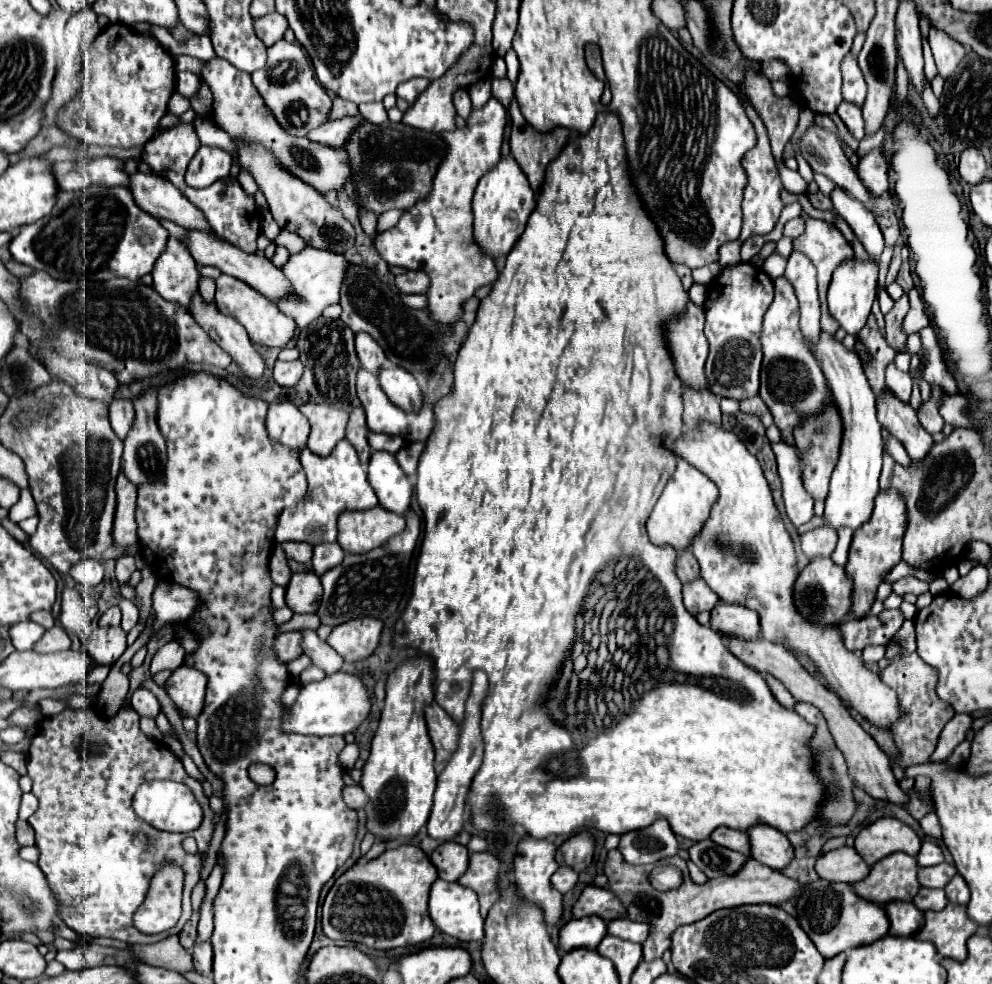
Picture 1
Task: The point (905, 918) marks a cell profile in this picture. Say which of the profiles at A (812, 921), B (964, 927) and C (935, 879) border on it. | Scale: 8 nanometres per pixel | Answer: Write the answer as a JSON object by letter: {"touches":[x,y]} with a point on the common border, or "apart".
{"A":{"touches":[887,917]},"B":{"touches":[922,925]},"C":"apart"}

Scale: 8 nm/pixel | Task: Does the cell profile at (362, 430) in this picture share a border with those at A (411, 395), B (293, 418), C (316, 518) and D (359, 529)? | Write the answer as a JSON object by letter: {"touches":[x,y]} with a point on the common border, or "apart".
{"A":"apart","B":"apart","C":{"touches":[356,453]},"D":"apart"}

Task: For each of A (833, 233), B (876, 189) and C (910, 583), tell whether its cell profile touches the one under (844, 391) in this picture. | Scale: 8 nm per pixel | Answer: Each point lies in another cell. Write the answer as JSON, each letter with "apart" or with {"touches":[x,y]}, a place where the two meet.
{"A":{"touches":[827,331]},"B":"apart","C":"apart"}

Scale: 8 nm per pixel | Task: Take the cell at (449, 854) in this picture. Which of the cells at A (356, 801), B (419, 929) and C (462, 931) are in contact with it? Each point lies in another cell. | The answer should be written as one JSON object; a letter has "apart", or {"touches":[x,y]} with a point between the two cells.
{"A":"apart","B":{"touches":[433,866]},"C":{"touches":[447,881]}}

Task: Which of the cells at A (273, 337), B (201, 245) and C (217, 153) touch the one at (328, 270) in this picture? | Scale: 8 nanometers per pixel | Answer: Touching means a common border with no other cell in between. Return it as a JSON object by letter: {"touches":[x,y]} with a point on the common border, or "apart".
{"A":{"touches":[288,314]},"B":{"touches":[292,288]},"C":"apart"}

